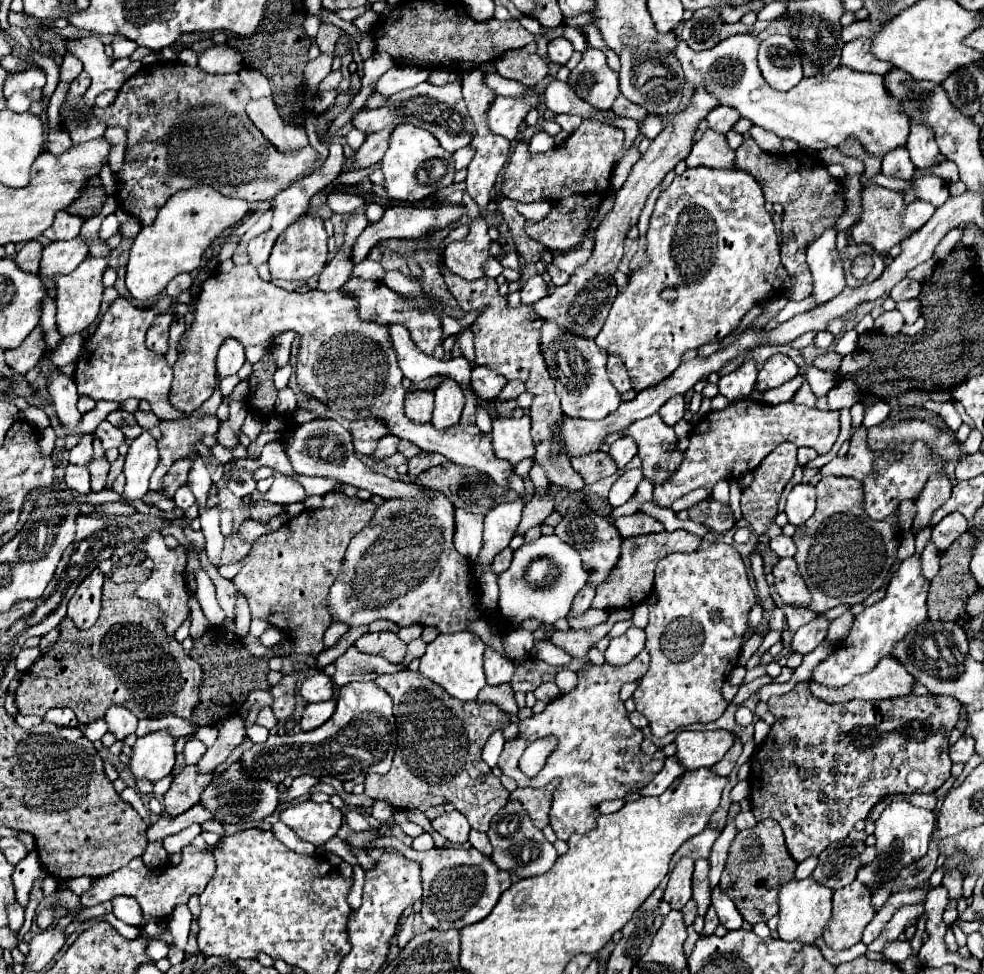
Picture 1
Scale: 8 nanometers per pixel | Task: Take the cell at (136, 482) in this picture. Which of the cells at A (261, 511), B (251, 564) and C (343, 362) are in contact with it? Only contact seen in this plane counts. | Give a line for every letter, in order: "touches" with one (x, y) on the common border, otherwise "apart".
A: apart
B: apart
C: touches (156, 466)

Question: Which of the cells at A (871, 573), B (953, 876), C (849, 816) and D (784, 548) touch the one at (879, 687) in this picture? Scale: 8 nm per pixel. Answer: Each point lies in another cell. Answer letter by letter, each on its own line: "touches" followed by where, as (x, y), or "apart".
A: apart
B: apart
C: touches (853, 699)
D: apart

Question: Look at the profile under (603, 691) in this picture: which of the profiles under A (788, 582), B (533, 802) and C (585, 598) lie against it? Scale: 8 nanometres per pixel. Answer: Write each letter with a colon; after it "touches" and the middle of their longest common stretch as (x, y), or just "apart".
A: apart
B: touches (551, 804)
C: apart

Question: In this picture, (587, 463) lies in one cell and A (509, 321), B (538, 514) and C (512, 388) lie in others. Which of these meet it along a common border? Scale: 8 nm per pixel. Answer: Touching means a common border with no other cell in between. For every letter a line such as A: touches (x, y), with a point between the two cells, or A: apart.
A: touches (577, 471)
B: apart
C: apart

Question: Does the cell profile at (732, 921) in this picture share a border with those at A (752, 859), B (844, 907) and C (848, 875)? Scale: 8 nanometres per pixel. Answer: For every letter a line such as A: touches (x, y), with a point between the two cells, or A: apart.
A: touches (732, 901)
B: apart
C: apart

